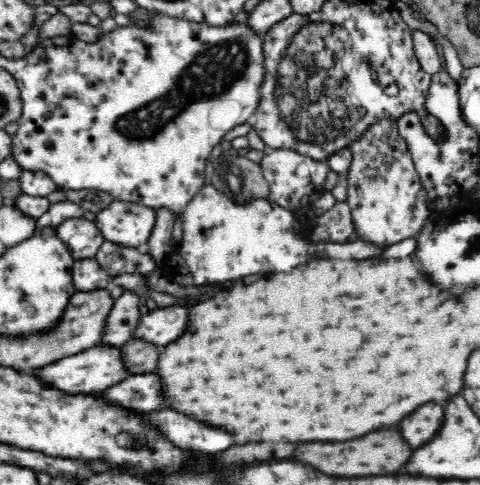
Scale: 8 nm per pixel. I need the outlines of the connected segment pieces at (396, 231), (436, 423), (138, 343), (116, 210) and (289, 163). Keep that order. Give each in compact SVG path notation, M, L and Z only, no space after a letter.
M387 118L369 126L363 136L352 141L348 147L351 150L352 162L343 174L348 184L345 202L350 206L355 231L362 241L392 246L405 238L419 234L432 210L406 141L398 131L397 119Z
M430 402L426 406L420 406L420 410L412 412L408 418L404 418L404 422L400 422L400 430L404 440L412 448L420 448L438 434L442 422L444 422L444 408L440 404Z
M144 339L128 340L120 347L120 351L122 351L122 359L126 362L128 370L132 370L132 374L154 372L158 364L158 348Z
M118 199L96 215L104 240L132 248L143 249L156 224L155 209Z
M273 149L265 152L259 162L264 178L269 184L269 198L282 208L290 211L310 209L318 198L324 196L324 180L331 168L325 166L323 161L308 158L290 149Z

